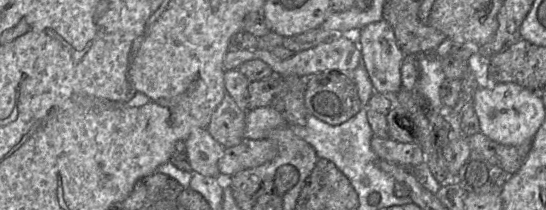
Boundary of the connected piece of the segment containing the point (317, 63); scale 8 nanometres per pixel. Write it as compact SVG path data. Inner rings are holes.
M342 35L340 38L333 40L332 42L323 43L314 48L295 53L293 57L286 60L277 58L268 50L254 49L228 51L223 60L223 68L225 71L235 70L242 63L254 59L259 59L265 62L270 66L274 73L278 73L281 76L297 75L302 78L307 78L316 73L332 70L340 71L344 74L350 74L361 62L361 51L355 42L355 36L353 39L350 39Z

